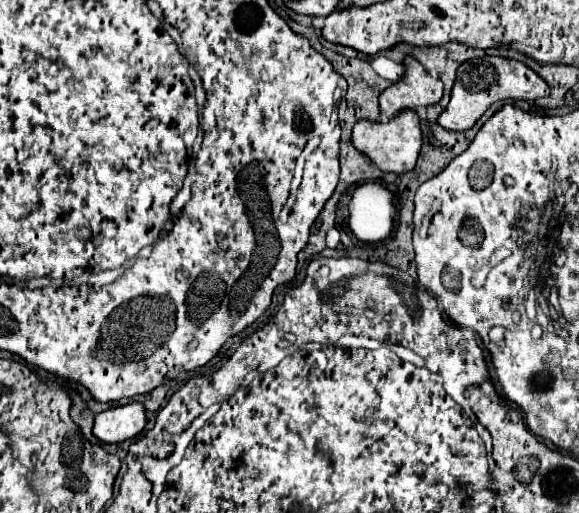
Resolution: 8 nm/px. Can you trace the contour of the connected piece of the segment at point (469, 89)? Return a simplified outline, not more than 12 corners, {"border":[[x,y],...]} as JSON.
{"border":[[517,60],[457,68],[437,124],[469,130],[497,100],[537,100],[549,84]]}

